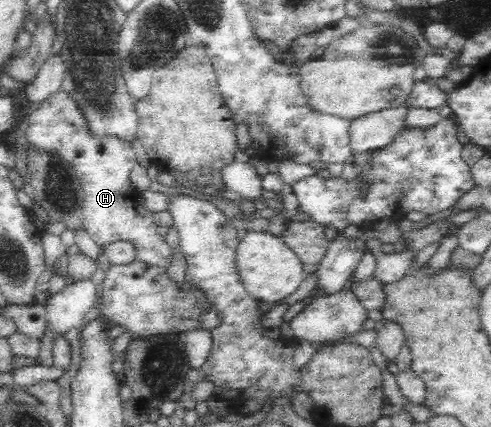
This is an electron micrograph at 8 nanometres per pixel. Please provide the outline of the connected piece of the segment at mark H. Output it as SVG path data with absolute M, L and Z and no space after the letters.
M62 87L50 96L49 99L41 101L33 113L29 113L27 137L32 147L46 155L57 155L77 174L84 191L82 222L79 228L87 231L98 246L105 246L114 241L129 241L135 247L136 258L151 265L165 266L166 269L172 249L165 243L165 238L157 233L158 225L153 220L153 212L146 207L144 194L135 186L131 186L130 173L137 161L132 142L117 134L95 134L87 124L88 119L85 118L84 111Z

